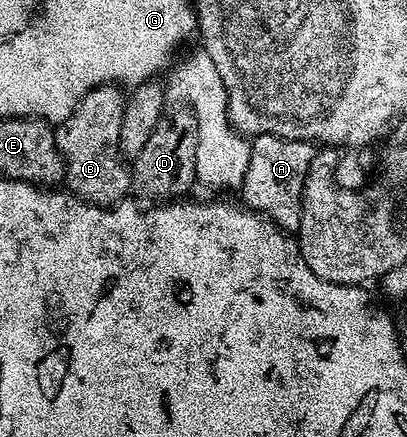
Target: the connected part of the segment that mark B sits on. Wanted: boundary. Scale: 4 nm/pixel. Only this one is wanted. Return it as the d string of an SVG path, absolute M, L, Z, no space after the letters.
M118 85L94 87L78 103L78 108L53 128L54 144L58 146L58 152L65 163L65 190L83 199L85 203L93 203L95 207L112 207L116 203L123 202L129 196L126 194L131 194L132 191L131 168L119 158L120 152L117 146L114 146L120 135L120 121L126 112L127 96L122 95L122 91L123 88Z

